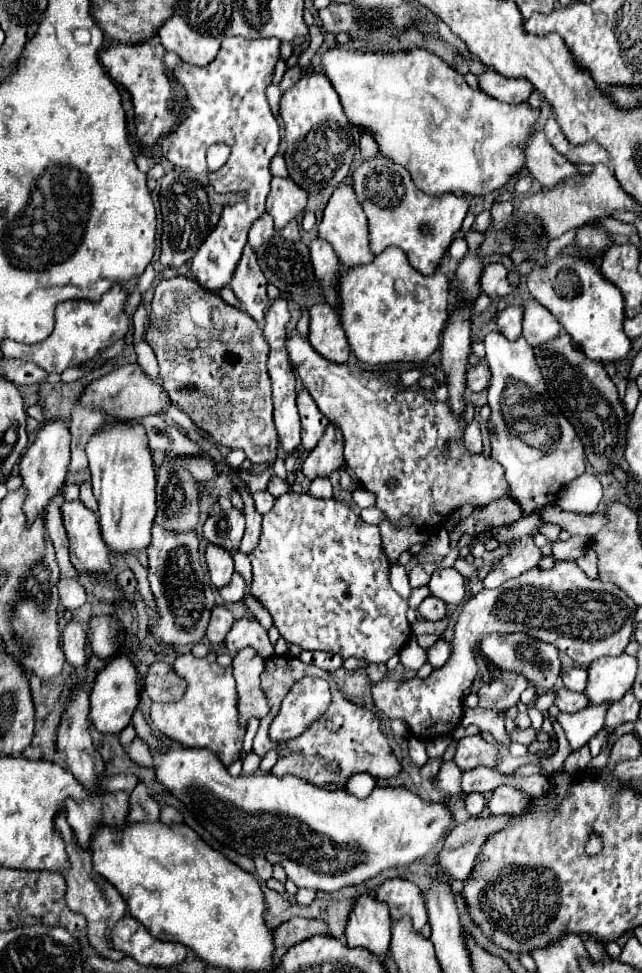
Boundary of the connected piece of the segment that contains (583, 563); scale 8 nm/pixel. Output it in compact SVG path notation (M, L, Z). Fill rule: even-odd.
M589 549L587 555L579 557L575 563L585 571L587 577L591 577L591 579L597 577L597 551L595 549Z

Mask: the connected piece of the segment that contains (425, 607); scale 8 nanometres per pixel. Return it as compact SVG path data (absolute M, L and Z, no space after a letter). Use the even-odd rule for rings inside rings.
M429 595L429 597L419 605L417 611L419 611L419 615L421 615L423 619L427 619L427 621L441 621L441 619L447 615L445 603L443 603L441 599L433 597L433 595Z

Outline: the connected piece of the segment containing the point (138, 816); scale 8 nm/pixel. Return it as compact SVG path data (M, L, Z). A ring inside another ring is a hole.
M137 783L137 787L131 793L131 811L127 821L129 823L155 823L159 821L161 807L155 803L155 799L149 795L145 783Z

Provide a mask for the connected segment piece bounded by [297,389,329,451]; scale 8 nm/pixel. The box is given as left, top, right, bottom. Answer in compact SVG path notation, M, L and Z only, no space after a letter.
M301 389L297 393L297 407L299 407L299 415L301 415L303 447L307 451L311 451L315 447L315 439L321 439L321 435L325 433L329 421L325 421L325 417L317 409L317 405L307 389Z

